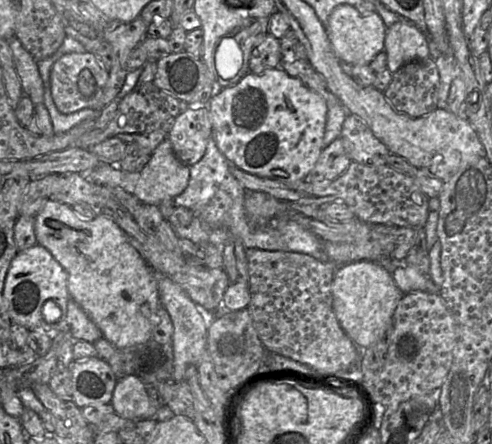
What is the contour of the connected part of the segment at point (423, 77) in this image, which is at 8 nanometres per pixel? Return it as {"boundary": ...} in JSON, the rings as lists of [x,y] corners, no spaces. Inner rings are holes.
{"boundary":[[[430,58],[406,63],[392,74],[384,95],[393,108],[412,118],[420,118],[437,108],[439,73]]]}

